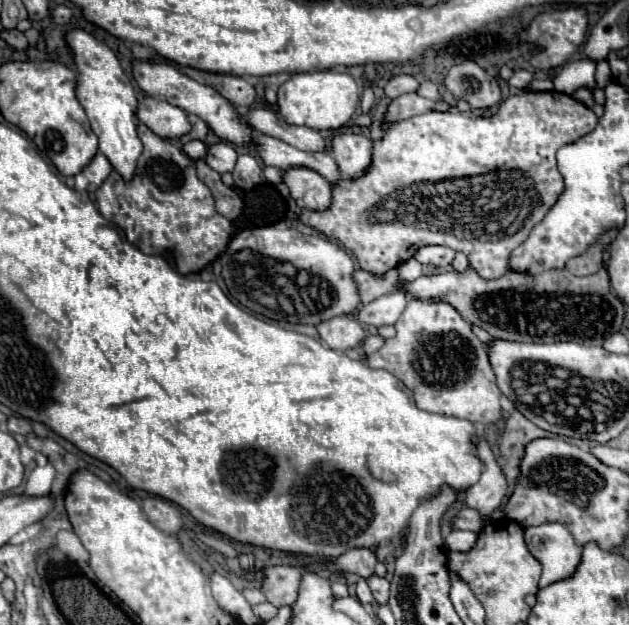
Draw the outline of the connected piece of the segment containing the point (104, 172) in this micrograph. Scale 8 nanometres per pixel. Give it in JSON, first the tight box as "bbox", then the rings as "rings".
{"bbox":[75,153,113,191],"rings":[[[97,153],[93,161],[79,175],[75,175],[75,189],[77,191],[97,191],[101,183],[107,179],[107,175],[111,173],[111,169],[113,167],[107,161],[107,157],[103,153]]]}

